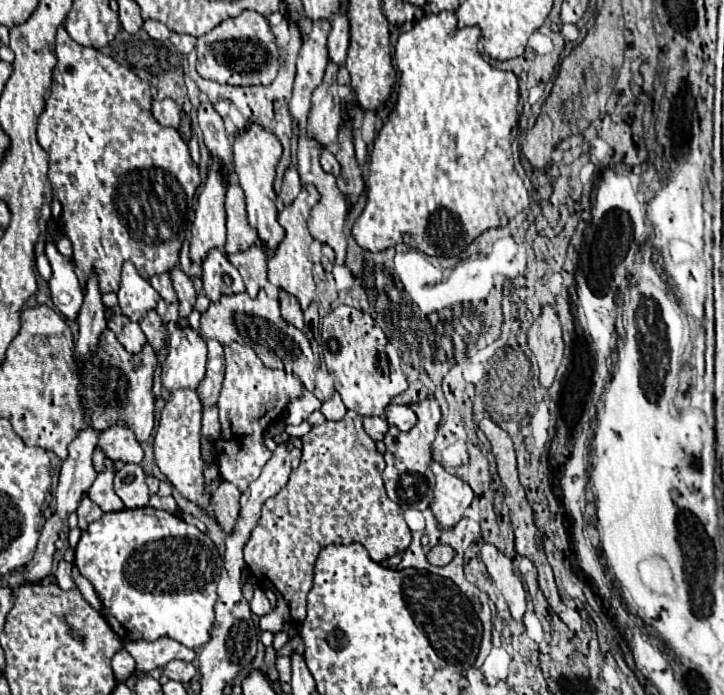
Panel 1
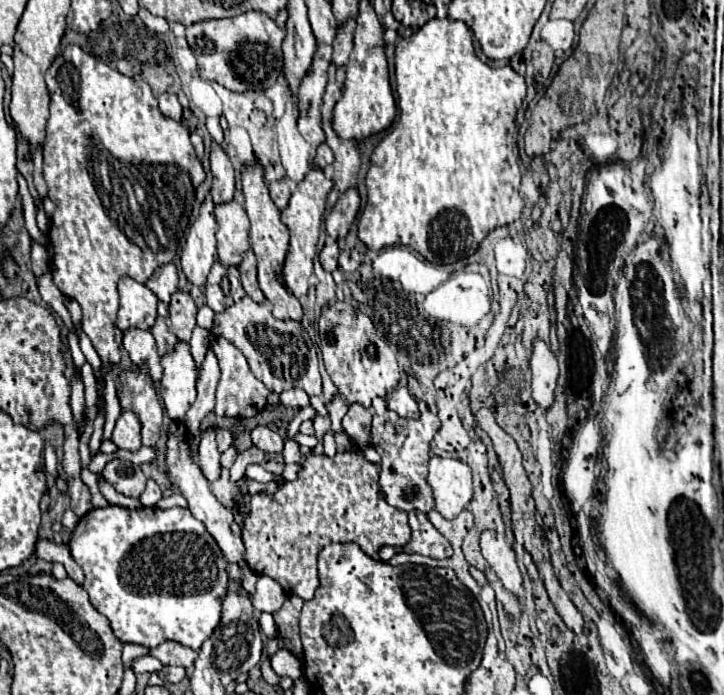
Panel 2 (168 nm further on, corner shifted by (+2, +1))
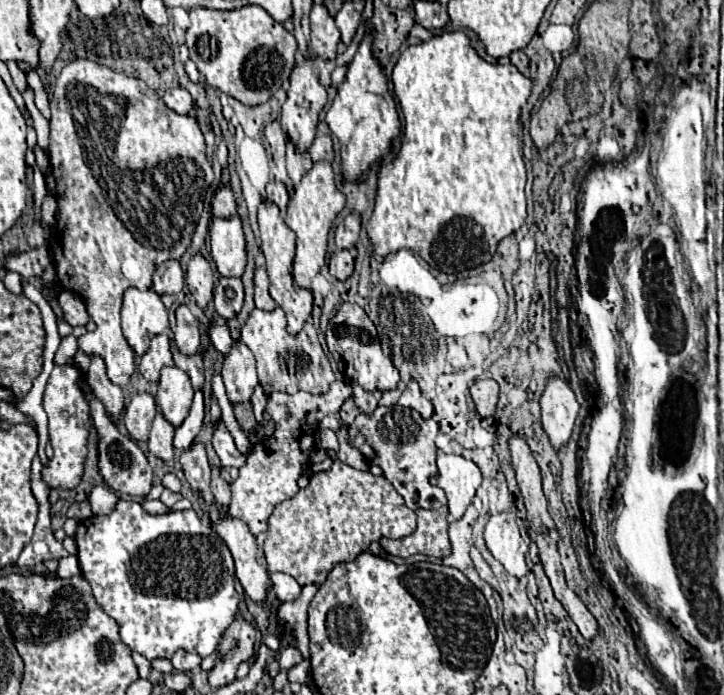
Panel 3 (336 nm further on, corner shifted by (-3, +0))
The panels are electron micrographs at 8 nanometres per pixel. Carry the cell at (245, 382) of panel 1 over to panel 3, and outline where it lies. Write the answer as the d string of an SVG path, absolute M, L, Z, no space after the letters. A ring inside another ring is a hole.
M242 341L234 343L230 355L224 357L224 365L220 373L224 377L226 393L232 403L248 401L252 397L254 387L258 385L256 361L252 351Z

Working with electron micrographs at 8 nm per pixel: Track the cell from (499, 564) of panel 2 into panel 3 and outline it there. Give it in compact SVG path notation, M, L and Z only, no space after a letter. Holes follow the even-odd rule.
M512 511L492 515L484 529L484 539L490 553L506 567L508 573L518 579L526 575L528 567L520 549L520 529Z

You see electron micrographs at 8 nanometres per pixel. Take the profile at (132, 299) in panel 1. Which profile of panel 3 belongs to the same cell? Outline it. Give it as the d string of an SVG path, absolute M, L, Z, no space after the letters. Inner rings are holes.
M134 287L124 293L122 331L136 355L142 357L150 347L150 339L164 333L168 327L168 311L158 293L152 289L140 291Z

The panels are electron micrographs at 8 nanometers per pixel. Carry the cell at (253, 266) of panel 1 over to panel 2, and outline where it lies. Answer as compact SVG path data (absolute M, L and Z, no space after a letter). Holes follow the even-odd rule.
M253 250L245 252L245 258L241 260L241 266L239 266L239 274L241 274L241 284L247 292L247 296L253 298L255 302L263 302L265 296L263 296L259 282L257 282L257 260L255 260Z

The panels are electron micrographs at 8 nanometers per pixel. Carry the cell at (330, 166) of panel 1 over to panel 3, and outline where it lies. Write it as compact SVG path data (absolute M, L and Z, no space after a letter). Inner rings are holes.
M318 135L310 147L310 157L312 161L332 161L334 159L332 139L328 135Z

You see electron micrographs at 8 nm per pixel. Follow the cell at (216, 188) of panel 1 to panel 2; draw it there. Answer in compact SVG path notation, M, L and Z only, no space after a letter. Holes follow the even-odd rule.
M207 196L199 208L199 216L191 226L187 244L181 252L181 270L199 288L203 288L207 274L211 270L211 264L215 262L215 256L217 256L217 248L215 248L217 220L213 210L215 210L215 204Z

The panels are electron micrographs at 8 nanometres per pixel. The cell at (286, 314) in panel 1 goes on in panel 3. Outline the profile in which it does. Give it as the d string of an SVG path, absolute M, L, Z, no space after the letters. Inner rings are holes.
M262 201L260 209L258 209L258 225L260 225L260 235L262 235L262 251L266 257L266 269L268 269L268 277L270 277L270 295L284 309L284 313L288 317L288 333L296 335L312 313L312 293L308 289L300 289L292 274L296 235L282 221L278 207L268 201Z

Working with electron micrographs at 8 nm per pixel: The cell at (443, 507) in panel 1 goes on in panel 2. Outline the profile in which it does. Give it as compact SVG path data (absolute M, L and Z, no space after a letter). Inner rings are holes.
M431 456L427 482L433 488L435 510L447 520L457 518L471 502L471 468L459 460Z

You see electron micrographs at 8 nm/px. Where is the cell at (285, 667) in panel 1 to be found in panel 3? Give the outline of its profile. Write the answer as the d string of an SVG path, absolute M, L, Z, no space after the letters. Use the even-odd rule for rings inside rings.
M292 645L284 647L284 649L282 649L282 653L280 653L280 659L278 659L278 663L280 663L280 669L282 669L282 671L288 671L290 667L298 665L300 661L302 661L302 653L298 651L298 647L292 647Z

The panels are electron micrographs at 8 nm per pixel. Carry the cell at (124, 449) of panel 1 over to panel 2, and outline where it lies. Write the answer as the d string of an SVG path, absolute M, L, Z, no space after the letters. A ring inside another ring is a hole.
M121 412L111 440L117 448L137 452L141 448L141 434L139 432L141 432L141 424L139 424L137 416L133 412Z

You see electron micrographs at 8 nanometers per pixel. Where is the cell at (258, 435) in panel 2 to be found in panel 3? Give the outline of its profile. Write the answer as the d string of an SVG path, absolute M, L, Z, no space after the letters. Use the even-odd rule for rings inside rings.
M260 385L254 389L252 405L254 405L254 417L256 417L256 421L258 421L258 423L264 423L262 413L264 413L264 407L266 407L266 393L262 391L262 387L260 387Z

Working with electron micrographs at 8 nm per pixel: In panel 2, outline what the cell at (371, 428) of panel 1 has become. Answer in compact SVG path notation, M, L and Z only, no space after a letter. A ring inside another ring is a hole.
M351 404L349 412L343 418L345 432L361 450L371 446L371 420L373 420L373 416L375 416L373 408L363 408L359 404Z

